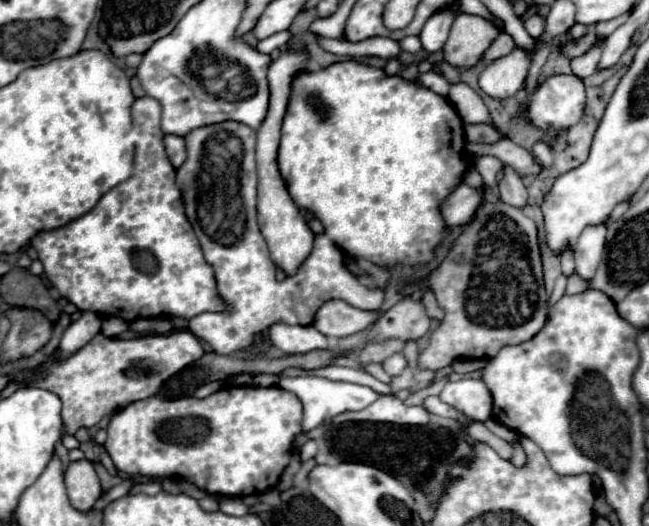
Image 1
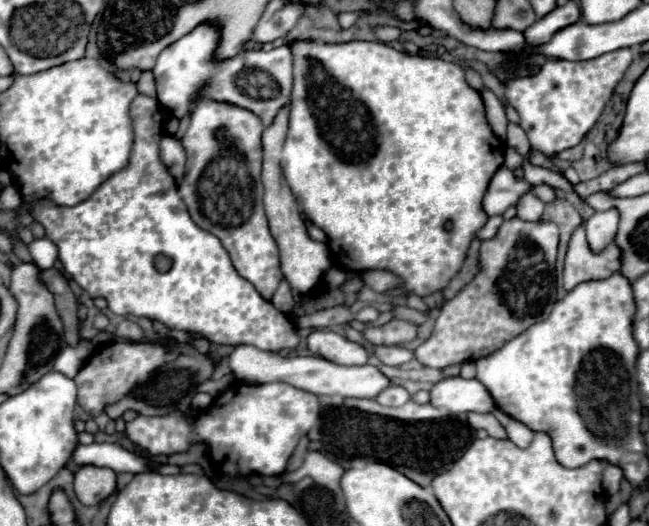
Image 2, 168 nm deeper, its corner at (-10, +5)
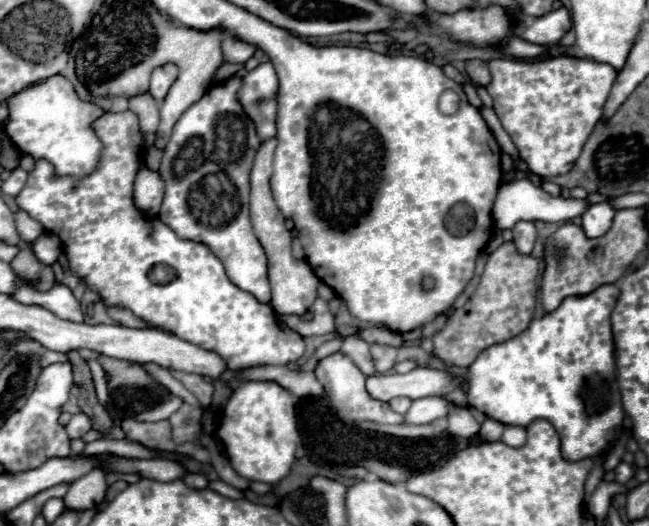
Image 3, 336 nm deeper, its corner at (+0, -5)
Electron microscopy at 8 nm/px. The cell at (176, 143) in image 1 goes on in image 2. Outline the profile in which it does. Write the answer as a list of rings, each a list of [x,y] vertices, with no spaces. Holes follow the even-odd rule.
[[[172,134],[162,136],[160,156],[162,156],[162,162],[166,164],[166,168],[170,170],[170,174],[174,178],[182,178],[184,162],[186,162],[186,150],[184,150],[182,142],[176,136],[172,136]]]

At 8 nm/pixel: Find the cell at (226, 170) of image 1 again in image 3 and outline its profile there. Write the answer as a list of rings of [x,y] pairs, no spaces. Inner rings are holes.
[[[234,74],[226,82],[210,86],[210,90],[192,104],[176,122],[170,142],[164,148],[160,162],[160,176],[164,180],[164,202],[158,212],[160,222],[176,232],[176,236],[192,242],[206,244],[210,252],[224,264],[228,278],[242,290],[254,294],[262,304],[270,304],[270,284],[266,272],[266,254],[254,236],[248,216],[248,194],[250,194],[250,168],[254,156],[262,144],[256,134],[254,122],[242,110],[238,100],[240,76]]]

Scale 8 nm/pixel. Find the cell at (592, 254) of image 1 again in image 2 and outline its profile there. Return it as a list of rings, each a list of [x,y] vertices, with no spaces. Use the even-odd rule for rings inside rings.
[[[606,210],[606,212],[596,212],[592,214],[586,222],[586,238],[590,248],[598,254],[602,252],[610,242],[614,242],[616,238],[616,230],[618,230],[618,210]]]

